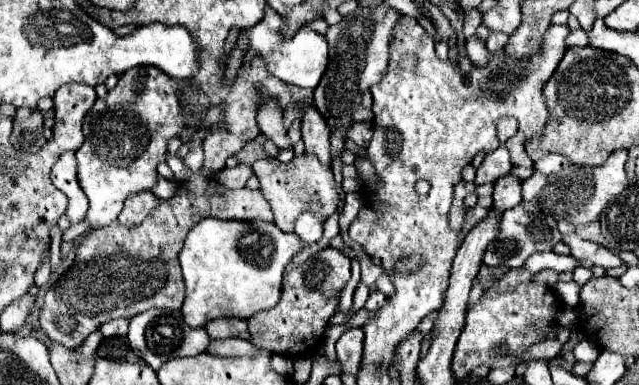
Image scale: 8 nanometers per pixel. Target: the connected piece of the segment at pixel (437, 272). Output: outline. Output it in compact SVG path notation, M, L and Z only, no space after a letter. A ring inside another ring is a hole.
M401 17L397 23L395 37L389 45L389 71L369 89L373 93L375 119L367 159L371 161L379 183L365 185L365 191L371 193L367 205L375 211L377 221L367 223L357 217L349 227L349 235L369 257L379 257L387 273L395 271L401 257L419 255L423 259L415 271L395 275L395 293L389 295L389 303L363 325L363 365L379 369L389 367L397 343L411 333L423 317L441 309L453 257L461 245L461 231L449 227L453 187L459 183L461 169L469 165L477 153L491 153L499 147L495 135L495 121L499 117L511 115L519 121L515 137L505 143L511 163L533 167L523 143L547 123L543 87L567 51L565 31L565 25L547 29L539 51L525 59L513 59L513 63L509 63L503 51L493 51L489 53L489 63L485 67L473 67L469 73L461 73L449 59L443 61L435 55L431 35L427 35L413 17ZM409 55L417 59L413 71L403 67L403 61ZM419 179L425 179L431 185L425 196L415 193L415 183Z

